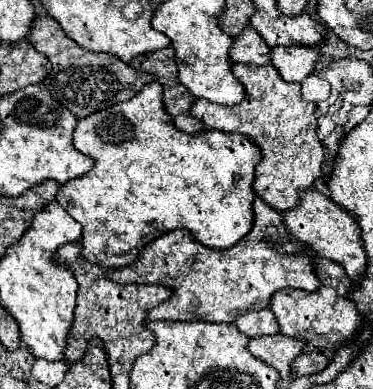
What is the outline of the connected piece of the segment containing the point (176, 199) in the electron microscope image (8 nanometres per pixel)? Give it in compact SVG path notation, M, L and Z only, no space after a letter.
M157 81L145 85L135 97L79 119L73 131L77 151L89 155L95 167L59 187L57 203L83 227L81 257L101 269L117 269L131 265L145 243L173 229L187 229L193 239L209 249L227 249L243 239L253 225L253 179L261 151L239 133L207 131L201 135L181 133L165 113L161 85Z

